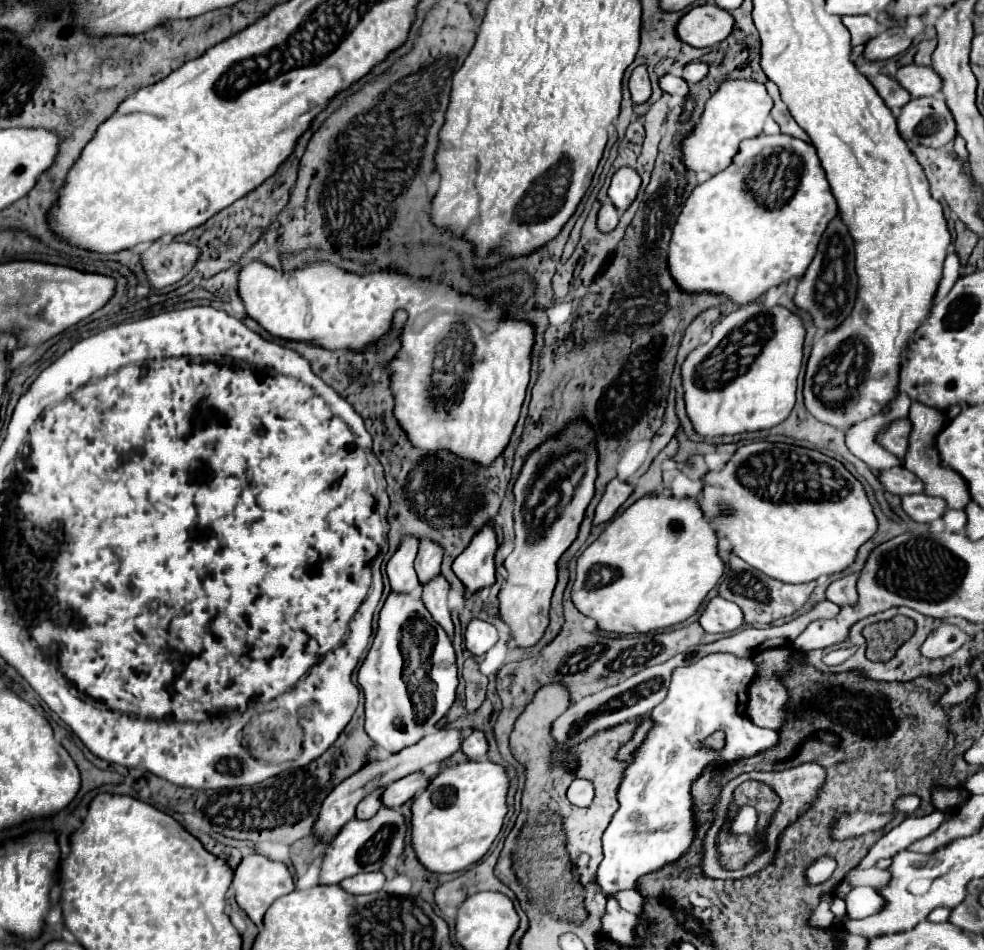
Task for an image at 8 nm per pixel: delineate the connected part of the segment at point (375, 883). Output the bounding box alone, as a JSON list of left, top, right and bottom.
[340,872,386,894]

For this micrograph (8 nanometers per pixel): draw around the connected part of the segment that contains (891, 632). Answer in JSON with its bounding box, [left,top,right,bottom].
[864,616,914,662]

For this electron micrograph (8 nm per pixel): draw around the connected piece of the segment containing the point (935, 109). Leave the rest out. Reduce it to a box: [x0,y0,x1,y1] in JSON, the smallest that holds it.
[898,98,956,148]

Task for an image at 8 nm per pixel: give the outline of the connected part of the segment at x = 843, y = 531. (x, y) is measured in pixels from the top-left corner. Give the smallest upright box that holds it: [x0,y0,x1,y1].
[700,442,878,584]

